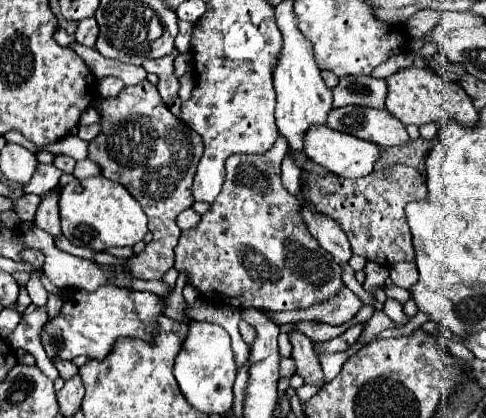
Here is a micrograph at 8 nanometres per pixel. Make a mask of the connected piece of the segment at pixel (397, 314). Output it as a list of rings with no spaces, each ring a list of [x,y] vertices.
[[[386,300],[386,304],[384,304],[384,312],[386,312],[388,318],[396,324],[396,328],[406,326],[406,324],[410,322],[410,318],[408,318],[408,316],[404,314],[404,310],[402,310],[402,304],[396,302],[396,300]]]

